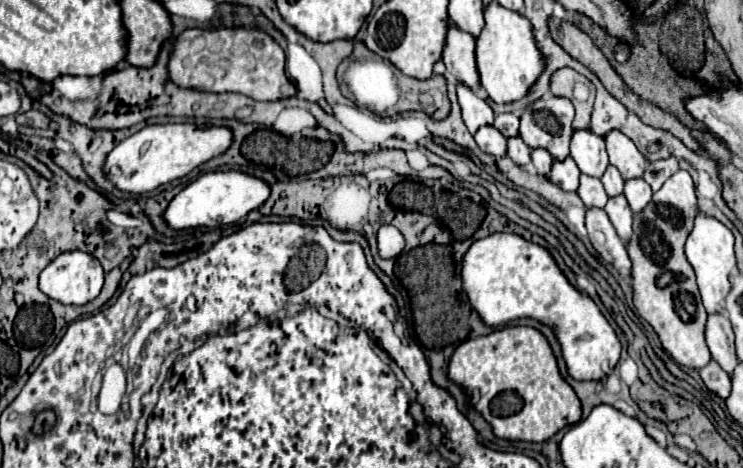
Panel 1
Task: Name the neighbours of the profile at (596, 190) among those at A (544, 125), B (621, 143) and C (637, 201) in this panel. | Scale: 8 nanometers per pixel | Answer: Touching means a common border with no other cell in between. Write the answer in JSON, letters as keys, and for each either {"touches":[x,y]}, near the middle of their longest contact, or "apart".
{"A":"apart","B":"apart","C":"apart"}

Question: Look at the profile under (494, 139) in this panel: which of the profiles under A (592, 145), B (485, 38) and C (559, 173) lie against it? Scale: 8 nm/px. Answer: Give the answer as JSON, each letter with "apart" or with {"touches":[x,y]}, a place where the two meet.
{"A":"apart","B":"apart","C":"apart"}

